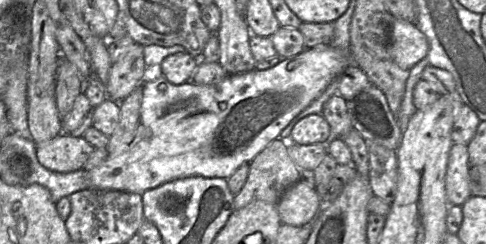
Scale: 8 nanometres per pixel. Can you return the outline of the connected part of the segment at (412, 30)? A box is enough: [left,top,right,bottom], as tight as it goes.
[389,18,428,71]

